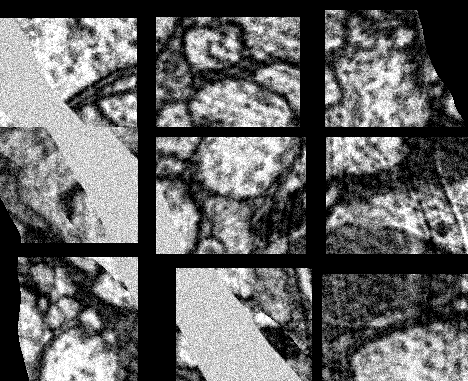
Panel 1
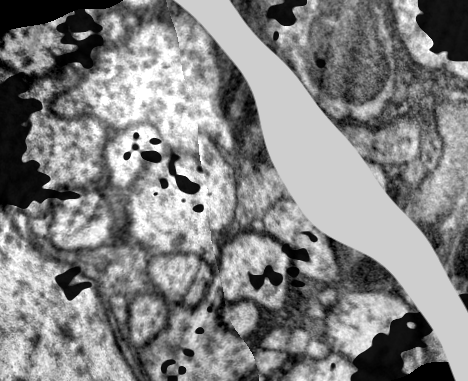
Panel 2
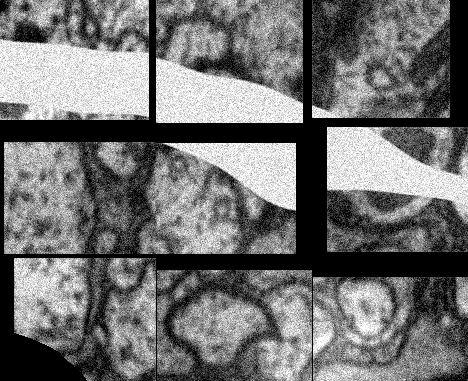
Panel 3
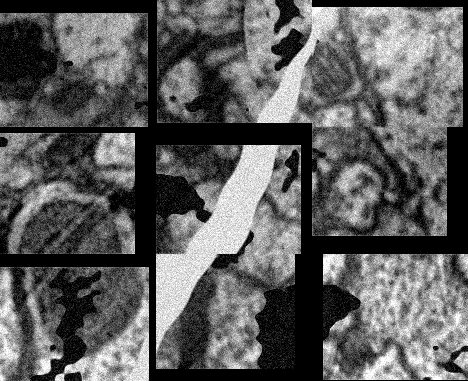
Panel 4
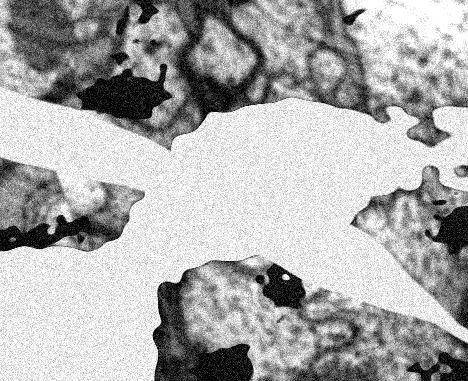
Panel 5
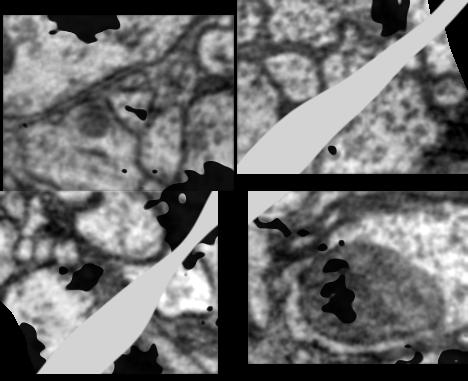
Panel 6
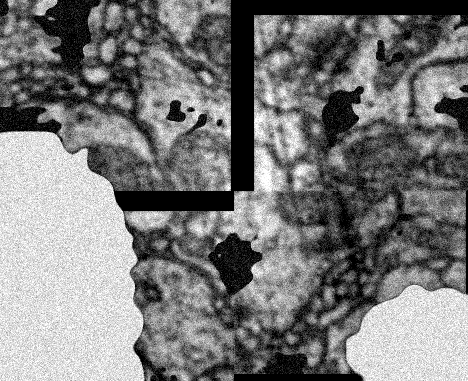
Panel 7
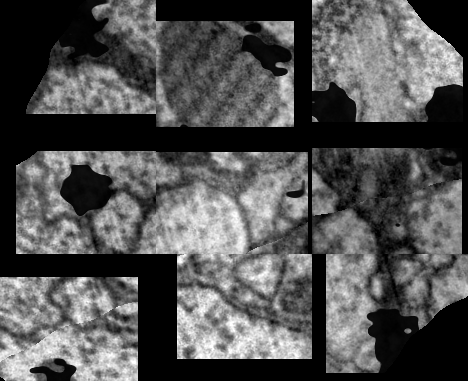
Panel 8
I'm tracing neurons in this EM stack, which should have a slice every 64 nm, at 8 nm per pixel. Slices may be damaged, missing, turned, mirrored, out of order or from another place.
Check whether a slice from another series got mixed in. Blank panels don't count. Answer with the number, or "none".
7

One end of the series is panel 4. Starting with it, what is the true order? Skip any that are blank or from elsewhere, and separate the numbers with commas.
4, 8, 6, 1, 2, 3, 5

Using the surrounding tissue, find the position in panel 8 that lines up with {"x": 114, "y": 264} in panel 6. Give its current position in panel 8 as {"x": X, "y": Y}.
{"x": 376, "y": 216}

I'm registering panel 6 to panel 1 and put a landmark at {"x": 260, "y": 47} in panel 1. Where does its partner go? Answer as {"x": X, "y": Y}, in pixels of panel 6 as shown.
{"x": 279, "y": 29}

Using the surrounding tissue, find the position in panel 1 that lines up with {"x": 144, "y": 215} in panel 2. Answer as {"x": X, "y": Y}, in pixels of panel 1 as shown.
{"x": 222, "y": 92}

